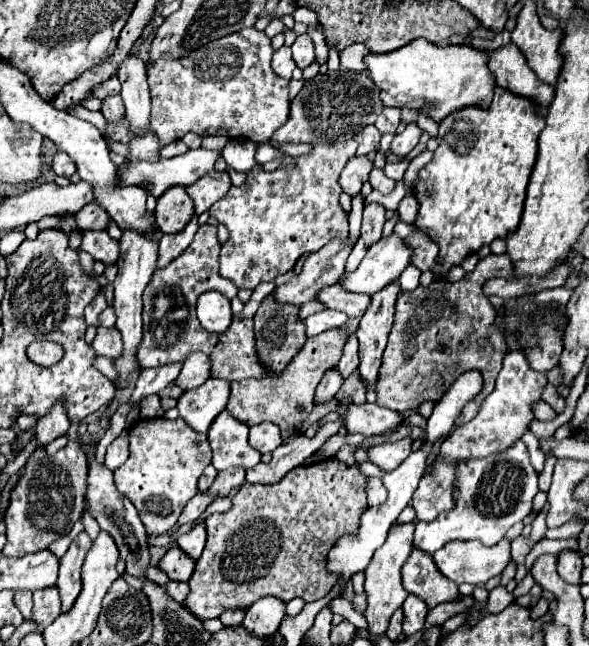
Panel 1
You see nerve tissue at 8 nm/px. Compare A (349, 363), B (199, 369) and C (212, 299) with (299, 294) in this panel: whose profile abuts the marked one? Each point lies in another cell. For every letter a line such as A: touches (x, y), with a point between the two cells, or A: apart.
A: apart
B: apart
C: apart

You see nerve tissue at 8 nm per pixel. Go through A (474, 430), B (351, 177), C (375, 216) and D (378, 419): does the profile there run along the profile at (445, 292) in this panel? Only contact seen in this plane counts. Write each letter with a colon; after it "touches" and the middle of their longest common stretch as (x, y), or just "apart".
A: touches (488, 395)
B: apart
C: apart
D: touches (389, 408)

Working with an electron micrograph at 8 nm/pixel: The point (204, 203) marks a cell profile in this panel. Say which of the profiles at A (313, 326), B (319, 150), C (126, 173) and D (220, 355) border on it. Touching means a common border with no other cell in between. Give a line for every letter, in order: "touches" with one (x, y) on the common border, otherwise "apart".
A: apart
B: touches (220, 198)
C: touches (200, 177)
D: apart

